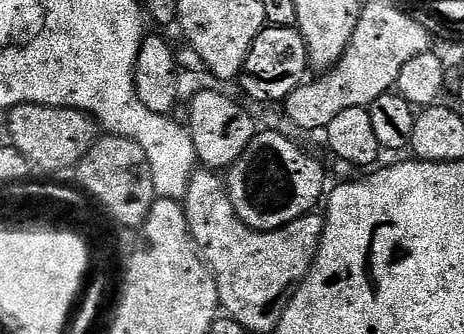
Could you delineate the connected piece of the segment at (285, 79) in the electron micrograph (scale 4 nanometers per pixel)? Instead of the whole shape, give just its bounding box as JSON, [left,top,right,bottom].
[237,26,308,101]

